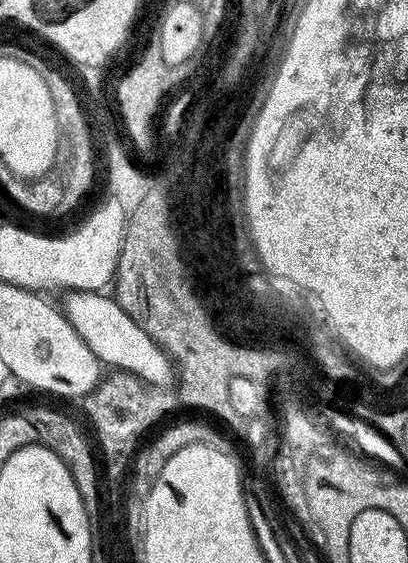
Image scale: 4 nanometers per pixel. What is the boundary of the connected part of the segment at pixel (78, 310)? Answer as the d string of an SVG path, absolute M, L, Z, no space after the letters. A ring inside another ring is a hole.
M69 292L67 294L64 314L68 322L77 331L83 342L90 347L90 351L101 362L103 366L114 368L115 370L132 373L143 382L153 387L169 388L176 377L176 371L170 357L163 348L151 339L150 335L142 329L132 318L126 314L124 306L119 304L113 296L106 296L103 292Z

